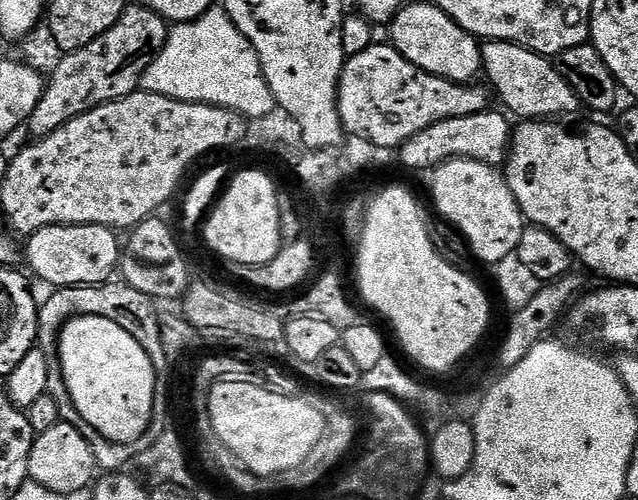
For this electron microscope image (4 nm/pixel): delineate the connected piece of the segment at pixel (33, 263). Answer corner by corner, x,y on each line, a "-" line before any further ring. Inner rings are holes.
79,224
78,226
48,226
39,228
39,232
28,235
26,246
23,246
23,262
33,269
37,278
42,278
49,288
58,286
102,286
118,273
122,255
122,245
118,242
118,231
99,224

